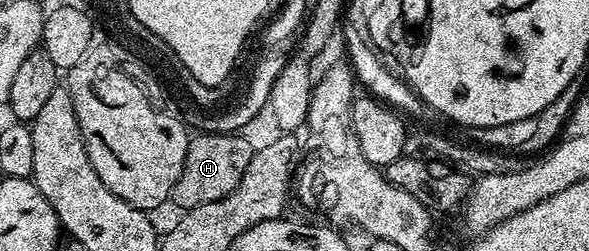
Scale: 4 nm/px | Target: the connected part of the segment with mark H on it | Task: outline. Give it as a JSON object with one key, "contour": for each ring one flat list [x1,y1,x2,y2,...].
{"contour":[[240,133,192,134,187,141,185,165,181,177,177,177,177,185,173,185,170,202,183,211,191,211,197,205,209,205,209,201,229,197,229,193,241,185,241,177,245,177,245,169,249,169,249,161,255,152]]}

